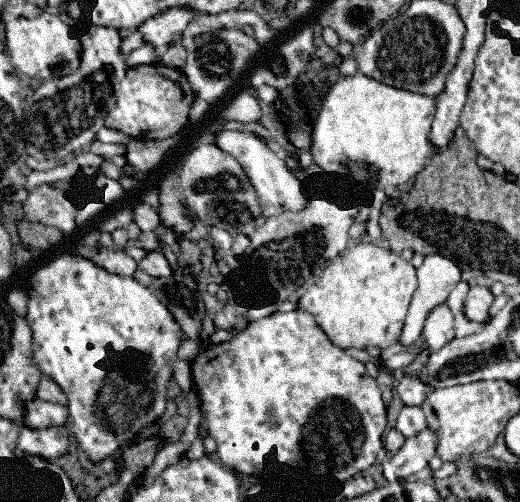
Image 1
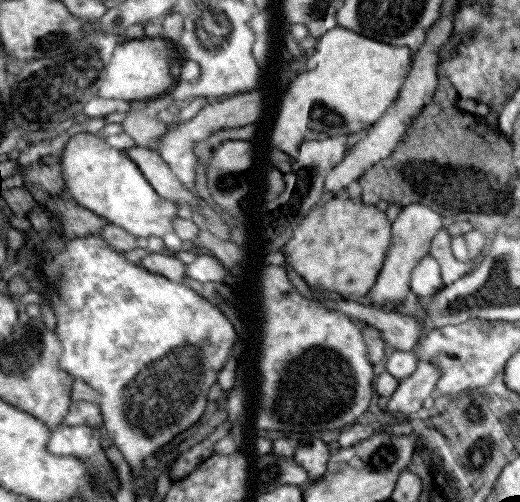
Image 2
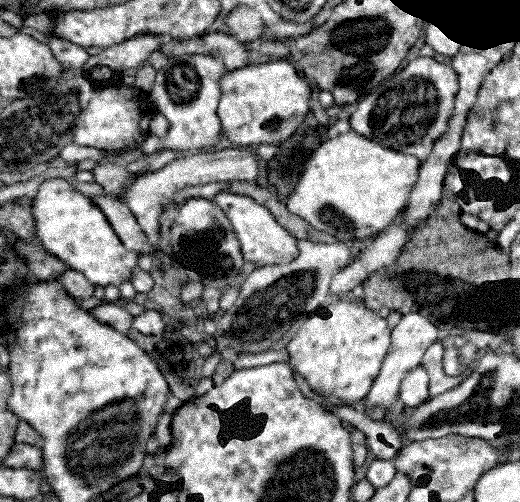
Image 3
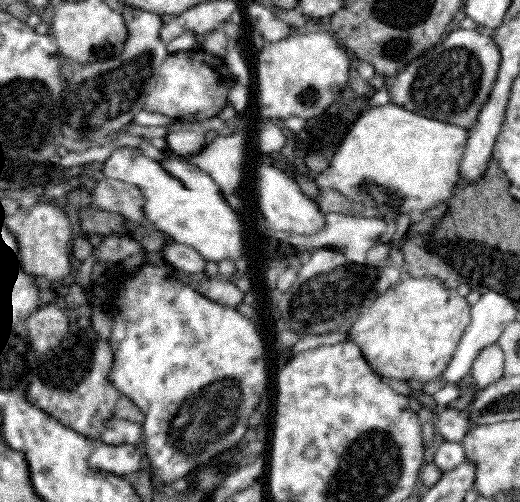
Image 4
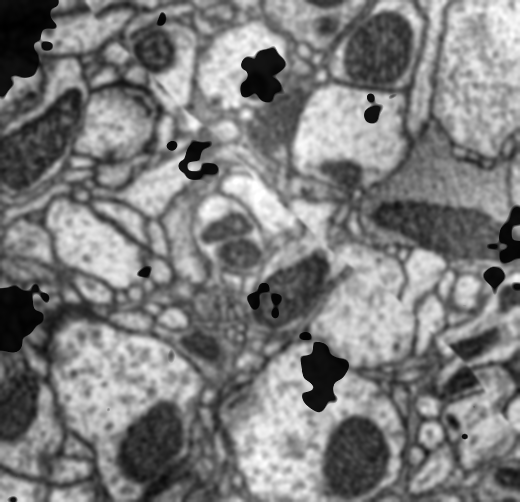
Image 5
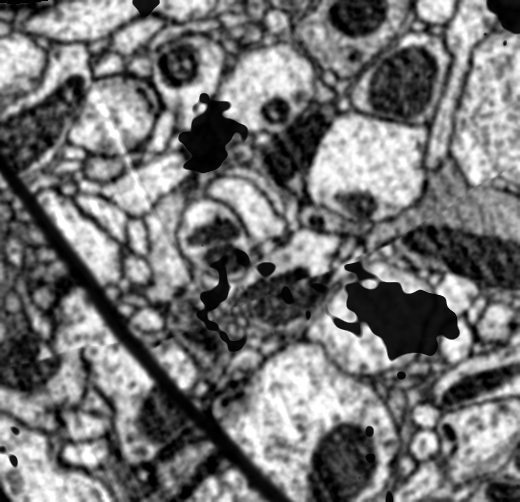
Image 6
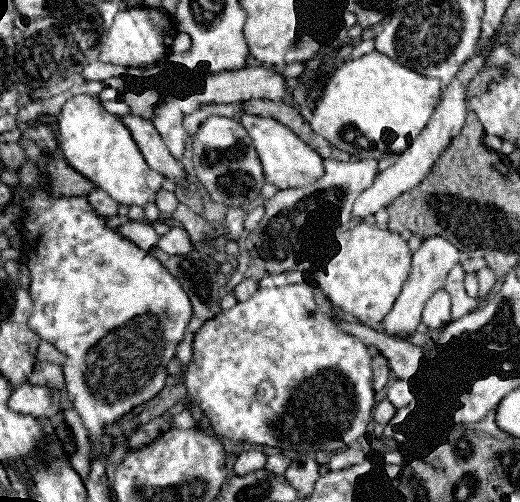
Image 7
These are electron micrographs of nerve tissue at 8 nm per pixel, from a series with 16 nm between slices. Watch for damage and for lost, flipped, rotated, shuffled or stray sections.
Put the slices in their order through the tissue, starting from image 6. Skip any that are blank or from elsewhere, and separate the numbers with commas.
6, 5, 1, 4, 3, 2, 7

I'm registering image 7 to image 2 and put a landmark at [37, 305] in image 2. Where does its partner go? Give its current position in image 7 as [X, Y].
[15, 261]

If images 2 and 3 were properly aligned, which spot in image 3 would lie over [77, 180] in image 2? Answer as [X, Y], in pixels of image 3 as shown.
[47, 223]

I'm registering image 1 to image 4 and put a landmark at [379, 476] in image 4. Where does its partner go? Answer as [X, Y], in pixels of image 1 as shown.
[342, 443]

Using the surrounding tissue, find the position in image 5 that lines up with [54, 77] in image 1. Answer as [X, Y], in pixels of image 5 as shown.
[21, 111]

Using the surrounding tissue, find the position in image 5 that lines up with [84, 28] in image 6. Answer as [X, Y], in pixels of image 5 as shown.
[75, 41]

